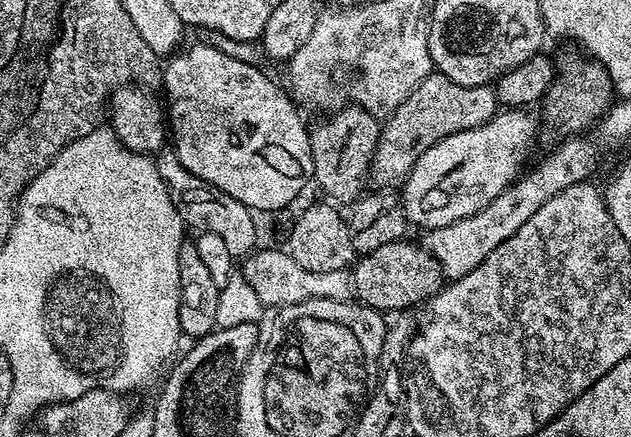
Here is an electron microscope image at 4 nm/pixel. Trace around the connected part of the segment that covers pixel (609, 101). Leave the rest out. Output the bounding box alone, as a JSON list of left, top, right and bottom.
[542,52,614,134]

